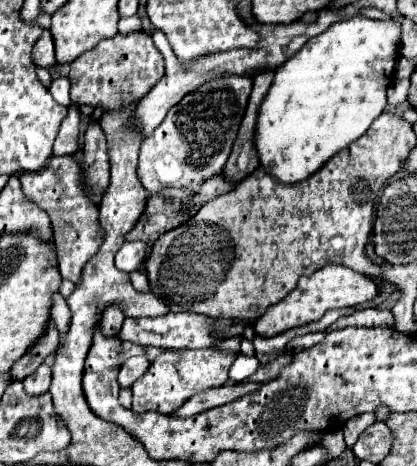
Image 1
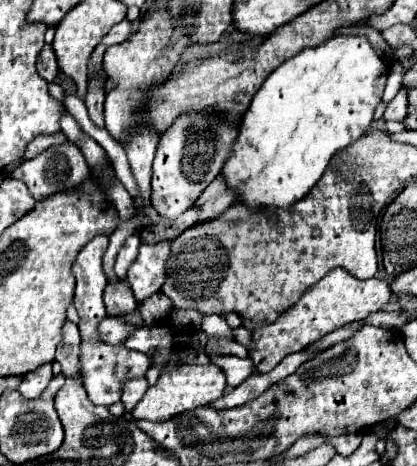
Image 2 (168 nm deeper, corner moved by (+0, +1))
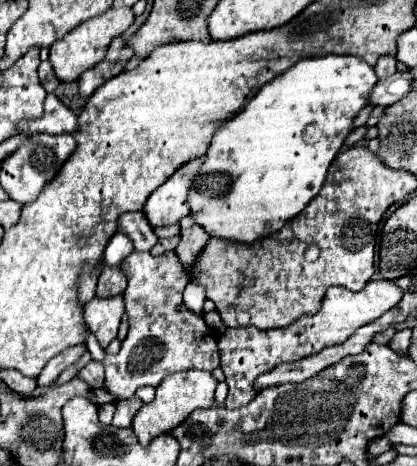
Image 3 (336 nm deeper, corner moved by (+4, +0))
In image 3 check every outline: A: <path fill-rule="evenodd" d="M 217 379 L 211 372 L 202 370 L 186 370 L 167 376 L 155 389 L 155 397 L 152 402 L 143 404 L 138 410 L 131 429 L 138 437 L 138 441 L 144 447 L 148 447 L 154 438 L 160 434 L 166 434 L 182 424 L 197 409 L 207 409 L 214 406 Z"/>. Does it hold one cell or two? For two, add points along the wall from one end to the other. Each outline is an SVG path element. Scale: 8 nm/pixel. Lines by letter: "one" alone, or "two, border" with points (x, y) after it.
A: one

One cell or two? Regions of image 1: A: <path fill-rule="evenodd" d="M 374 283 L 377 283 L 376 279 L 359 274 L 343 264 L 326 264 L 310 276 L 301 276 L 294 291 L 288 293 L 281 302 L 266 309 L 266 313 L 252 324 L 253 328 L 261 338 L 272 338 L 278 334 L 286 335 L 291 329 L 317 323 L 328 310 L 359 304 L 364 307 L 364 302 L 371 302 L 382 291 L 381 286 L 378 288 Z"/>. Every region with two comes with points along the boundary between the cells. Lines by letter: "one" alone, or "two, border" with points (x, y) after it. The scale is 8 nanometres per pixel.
A: one

